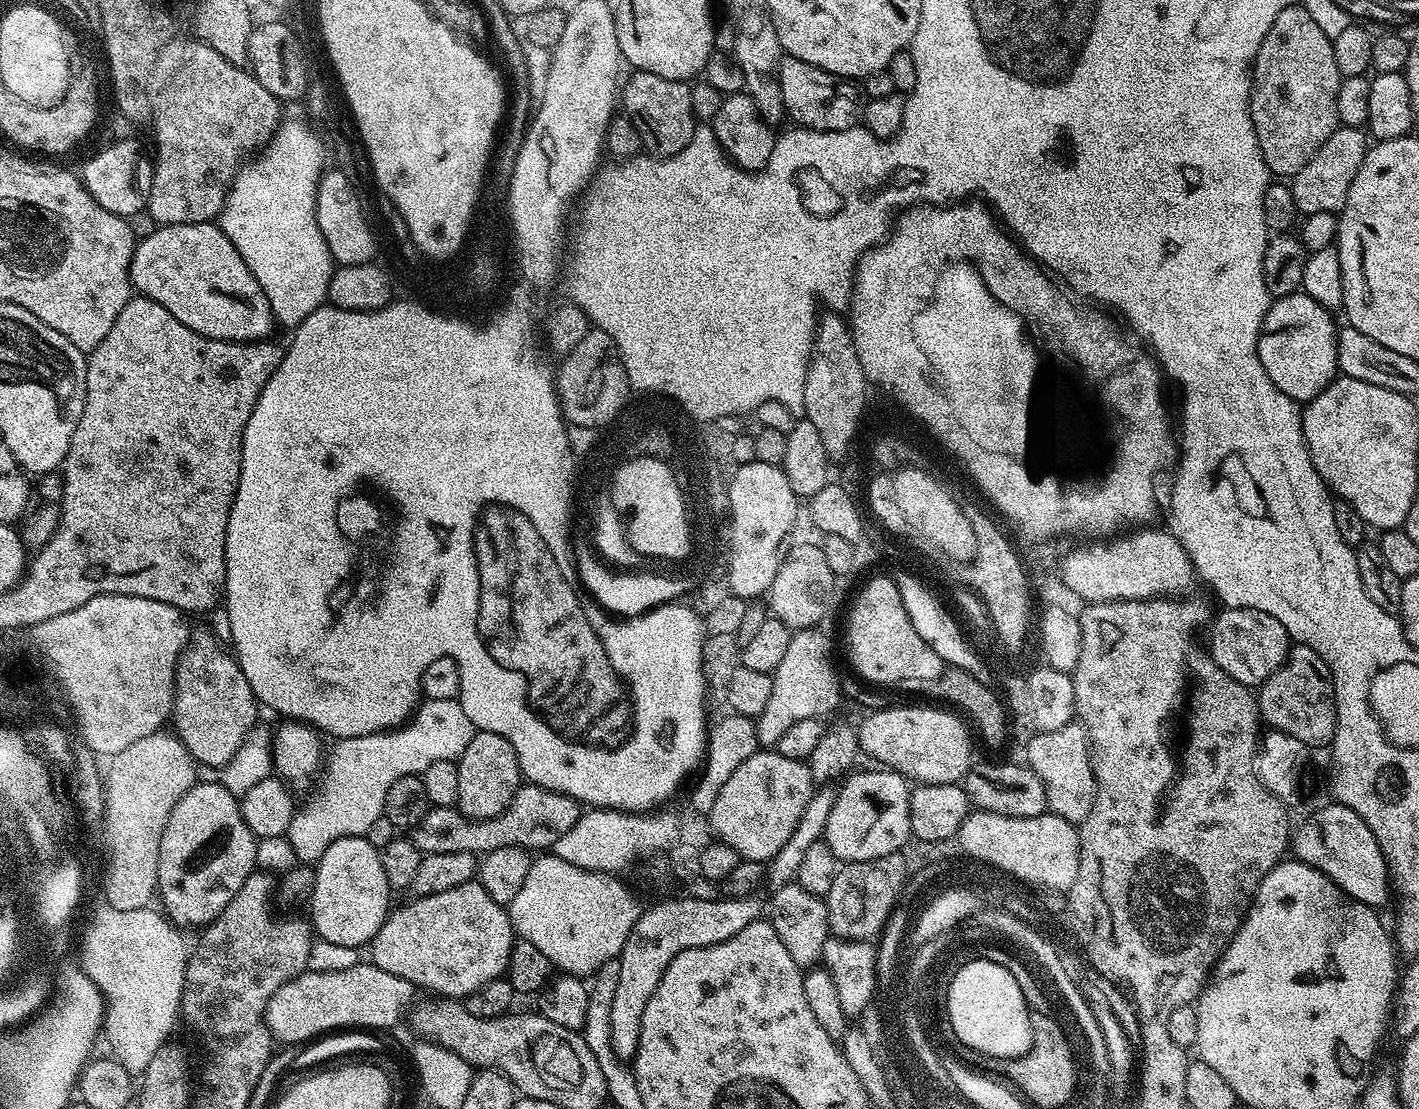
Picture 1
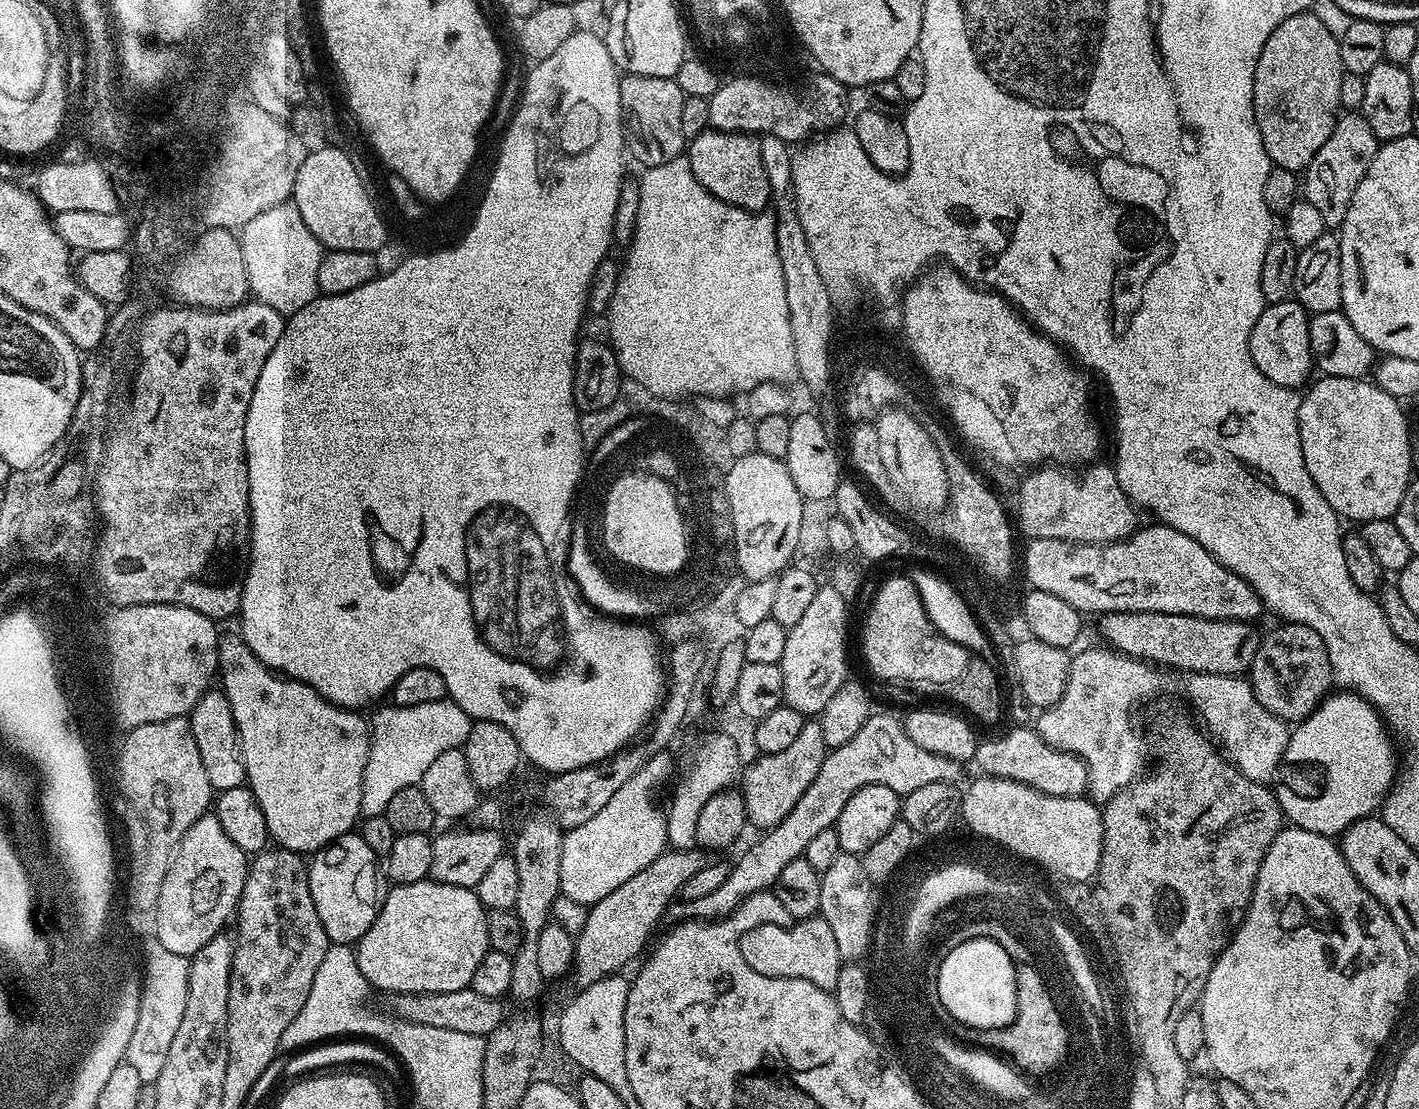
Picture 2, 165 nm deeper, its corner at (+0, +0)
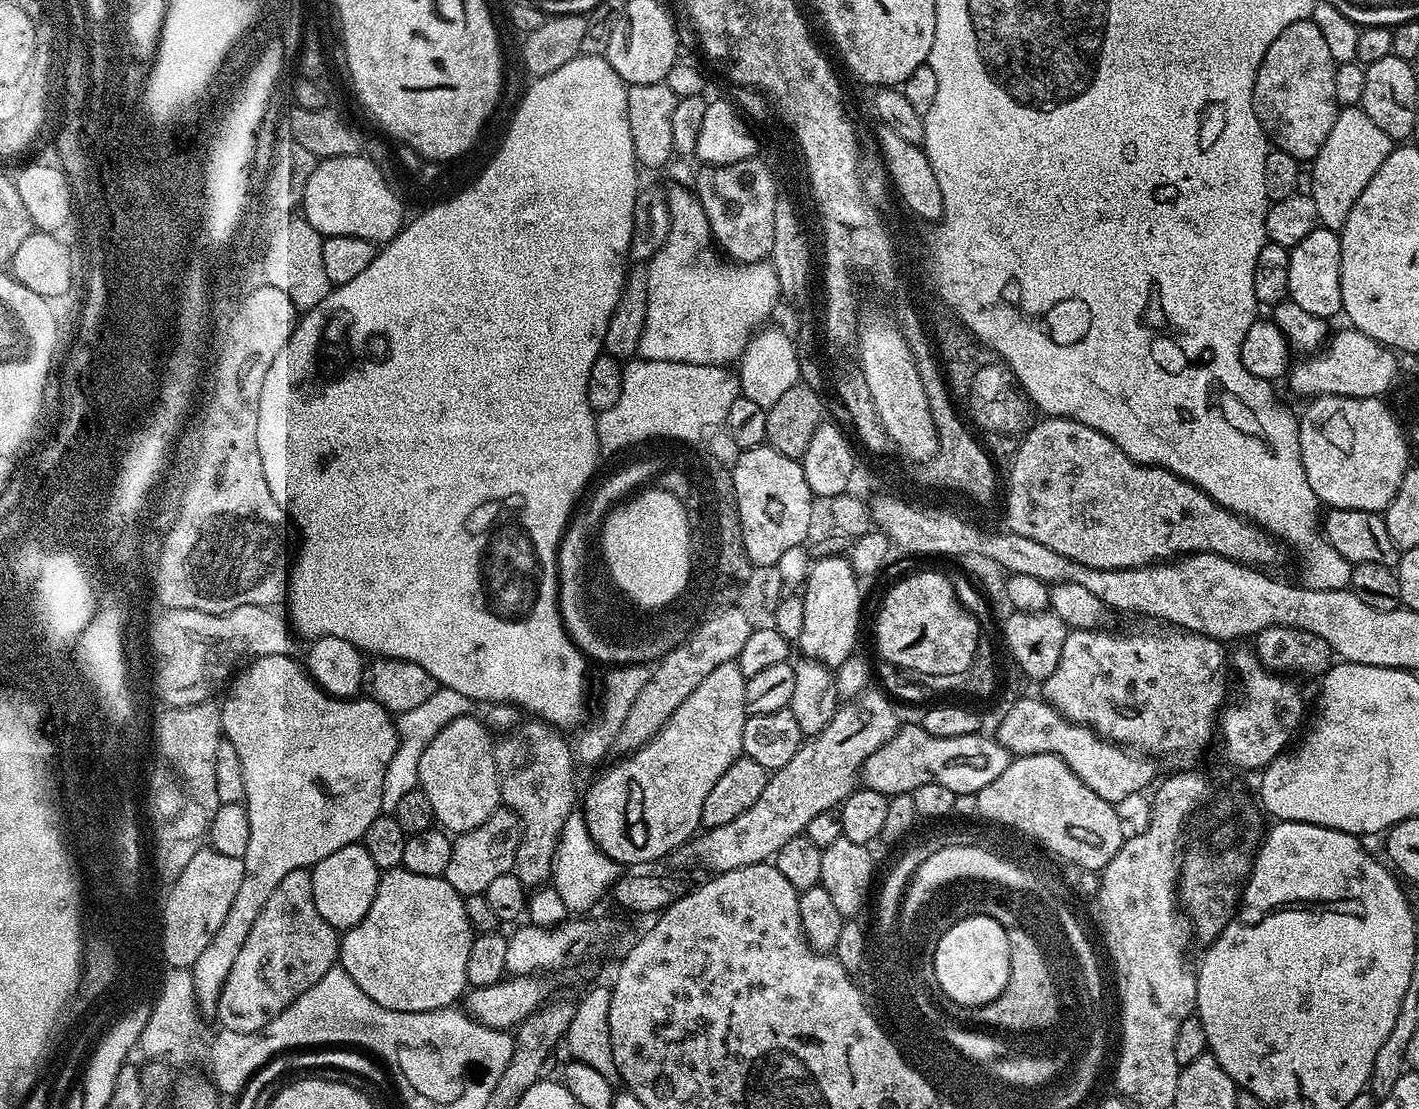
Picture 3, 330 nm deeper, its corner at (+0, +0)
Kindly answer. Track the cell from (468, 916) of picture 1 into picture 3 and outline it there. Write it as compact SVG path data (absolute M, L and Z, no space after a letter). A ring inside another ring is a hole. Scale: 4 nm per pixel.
M403 866L389 868L381 875L366 918L340 936L338 964L378 1006L399 1012L429 1012L455 1005L465 995L469 987L466 958L470 955L473 935L464 897L443 876L414 874Z

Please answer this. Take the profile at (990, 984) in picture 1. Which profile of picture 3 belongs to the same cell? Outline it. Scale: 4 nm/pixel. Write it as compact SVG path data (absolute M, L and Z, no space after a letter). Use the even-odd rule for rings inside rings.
M968 916L949 927L941 935L933 954L934 970L942 991L954 1003L977 1008L1002 994L1008 988L1010 974L1010 942L1007 931L992 917Z

